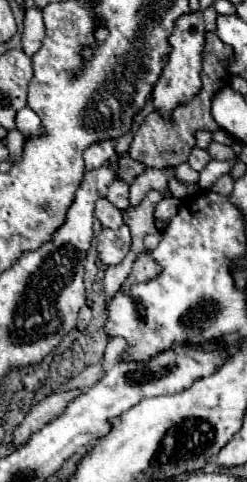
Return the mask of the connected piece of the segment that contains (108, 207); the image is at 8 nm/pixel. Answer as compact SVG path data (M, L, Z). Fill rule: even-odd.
M99 200L95 206L95 216L103 224L103 228L119 228L123 224L121 212L107 200Z

